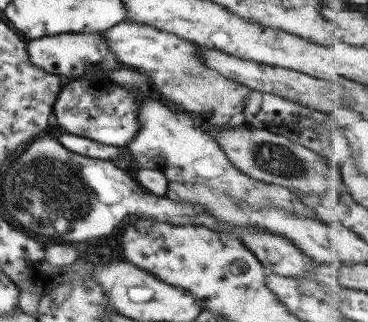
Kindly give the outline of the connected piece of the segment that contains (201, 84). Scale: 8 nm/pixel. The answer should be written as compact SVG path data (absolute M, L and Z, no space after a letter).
M125 20L99 34L117 61L125 67L144 70L151 80L149 88L156 89L160 95L172 101L170 107L178 107L179 111L198 118L200 129L247 125L242 115L243 101L252 89L205 65L196 44L149 25Z

